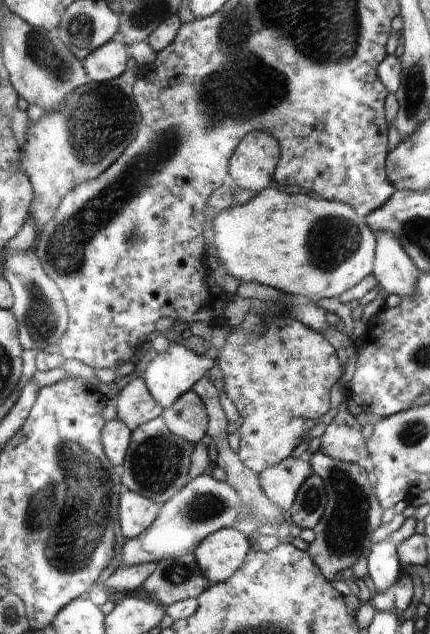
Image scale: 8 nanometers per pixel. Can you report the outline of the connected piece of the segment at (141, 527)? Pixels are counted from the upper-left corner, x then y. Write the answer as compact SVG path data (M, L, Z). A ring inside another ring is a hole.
M130 490L122 494L120 516L126 540L144 535L160 518L162 510L162 505L139 492Z

